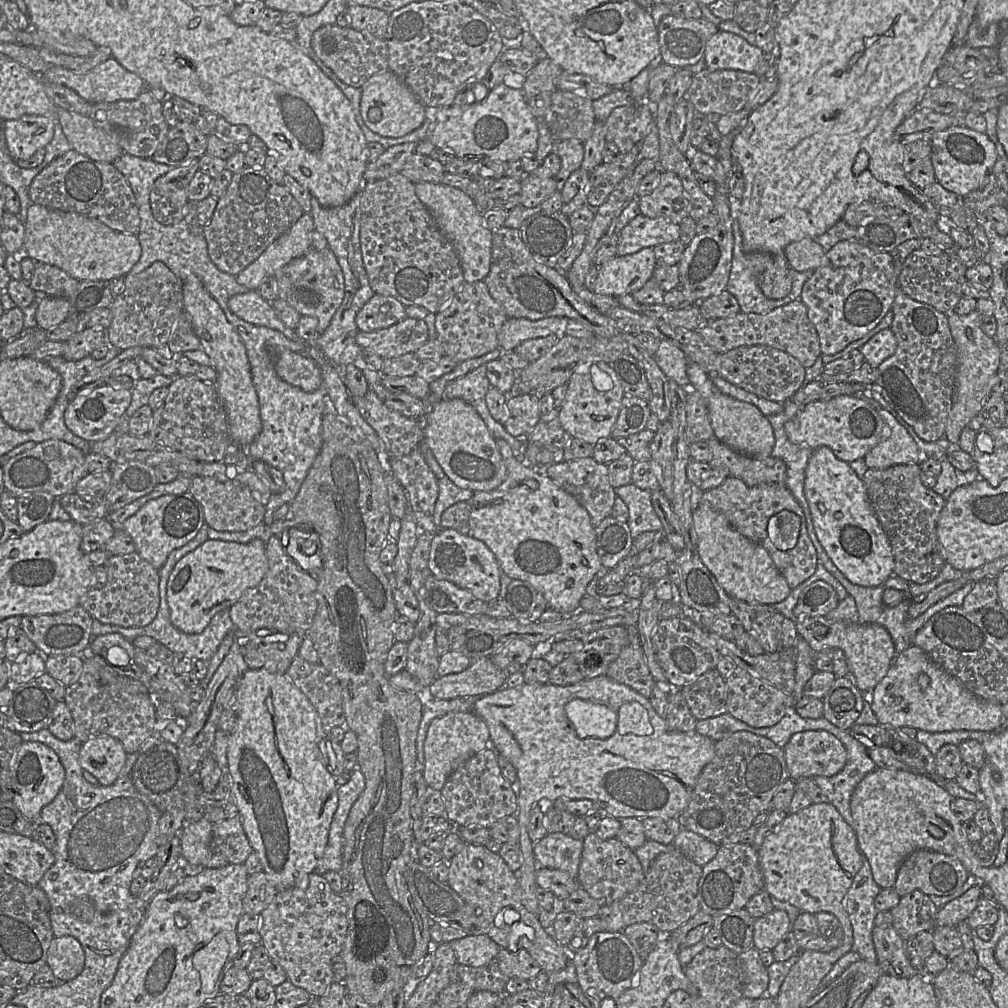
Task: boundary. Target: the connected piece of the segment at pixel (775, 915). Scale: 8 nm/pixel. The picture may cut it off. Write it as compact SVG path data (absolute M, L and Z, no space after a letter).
M773 910L769 914L755 919L753 946L758 950L772 950L791 931L788 914L783 910Z

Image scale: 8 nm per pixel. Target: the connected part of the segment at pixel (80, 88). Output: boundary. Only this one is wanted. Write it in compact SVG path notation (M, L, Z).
M114 57L85 73L77 73L61 66L52 66L40 76L44 82L61 84L71 88L91 104L134 100L147 88L142 78L127 70Z

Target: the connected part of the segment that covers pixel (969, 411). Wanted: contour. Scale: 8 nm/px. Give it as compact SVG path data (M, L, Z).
M976 309L968 315L947 313L948 325L957 350L957 371L954 400L950 410L945 437L952 444L958 444L961 432L982 409L991 393L992 381L1000 370L1000 352L994 338L982 331L982 315Z

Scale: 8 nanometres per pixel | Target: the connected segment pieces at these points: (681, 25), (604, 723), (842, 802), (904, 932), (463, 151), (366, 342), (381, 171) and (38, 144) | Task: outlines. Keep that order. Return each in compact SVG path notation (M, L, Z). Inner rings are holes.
M669 14L661 19L657 31L663 62L686 69L703 59L706 42L719 28L703 17L684 19Z
M573 699L565 705L565 713L579 738L605 739L615 733L617 712L601 704Z
M794 706L790 707L790 712L794 713L794 715L797 716L795 717L797 726L795 726L795 731L793 731L792 733L795 734L797 732L804 732L809 730L824 730L833 734L845 746L847 752L847 761L844 768L834 776L831 777L817 776L813 777L812 779L821 788L823 793L828 797L829 803L831 803L837 809L842 818L846 821L848 825L850 825L854 829L856 833L856 824L854 822L850 806L851 796L858 783L867 774L874 771L877 768L877 766L869 757L867 753L867 748L863 746L859 741L857 741L852 736L850 731L839 729L838 727L836 727L823 717L819 719L803 718L796 712Z
M915 890L902 896L898 905L890 910L892 925L902 939L907 940L922 931L932 931L938 910L929 895Z
M501 83L491 89L481 102L472 105L440 107L436 119L427 131L427 138L437 147L444 149L456 158L481 160L488 158L495 161L511 162L521 159L529 153L536 153L538 148L537 118L532 114L519 87Z
M409 318L381 330L358 332L356 342L362 349L375 352L383 359L416 352L429 340L424 320Z
M403 143L387 148L375 161L369 161L364 182L383 179L400 173L406 161L415 153L417 143Z
M28 115L4 121L7 152L15 161L29 159L37 150L45 148L51 142L57 123L55 115Z

